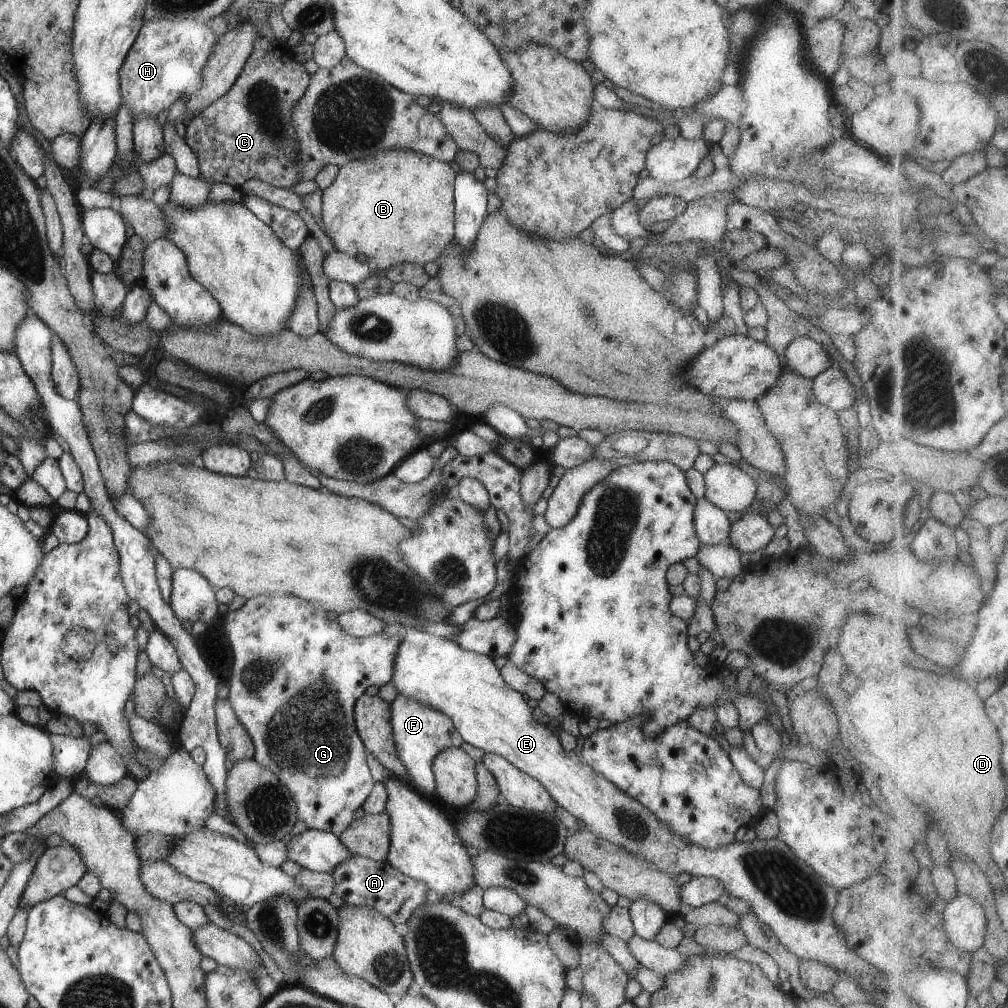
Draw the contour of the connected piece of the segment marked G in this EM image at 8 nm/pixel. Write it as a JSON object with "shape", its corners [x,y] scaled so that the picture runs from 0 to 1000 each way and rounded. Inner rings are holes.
{"shape":[[[257,590],[244,596],[244,599],[236,605],[228,606],[224,611],[218,611],[220,623],[228,635],[228,642],[231,647],[230,670],[226,681],[226,696],[230,698],[232,710],[242,720],[242,724],[248,728],[252,738],[252,754],[260,758],[260,762],[270,764],[276,774],[286,782],[290,788],[290,794],[294,798],[296,813],[302,815],[308,823],[329,825],[337,828],[351,814],[351,807],[359,801],[363,792],[367,789],[369,782],[374,778],[367,768],[367,762],[363,755],[363,742],[355,730],[351,716],[351,698],[367,683],[375,679],[382,680],[389,676],[391,671],[391,653],[395,647],[395,641],[399,637],[397,631],[383,631],[383,629],[368,630],[363,633],[351,633],[343,629],[333,615],[325,613],[325,607],[321,603],[315,603],[310,597],[304,597],[300,593],[288,590]]]}

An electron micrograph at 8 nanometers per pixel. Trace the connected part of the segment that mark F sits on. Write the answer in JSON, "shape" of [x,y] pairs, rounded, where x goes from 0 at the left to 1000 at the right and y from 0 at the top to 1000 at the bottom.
{"shape":[[[394,690],[387,700],[389,730],[393,736],[395,752],[401,756],[405,768],[402,775],[409,780],[415,788],[428,789],[433,784],[433,776],[429,763],[431,752],[440,746],[442,742],[458,742],[459,734],[448,718],[448,714],[425,698],[417,698],[411,692]]]}

